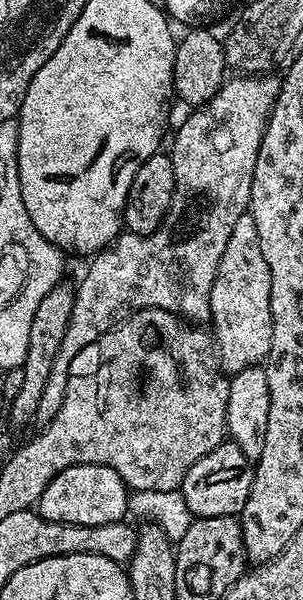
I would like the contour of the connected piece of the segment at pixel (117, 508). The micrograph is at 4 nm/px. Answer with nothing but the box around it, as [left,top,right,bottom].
[36,464,128,526]

